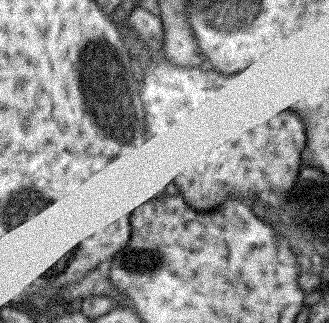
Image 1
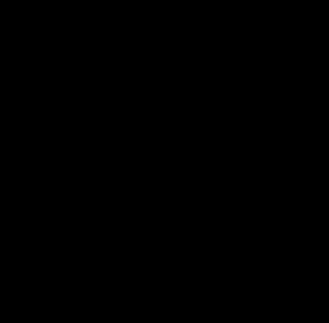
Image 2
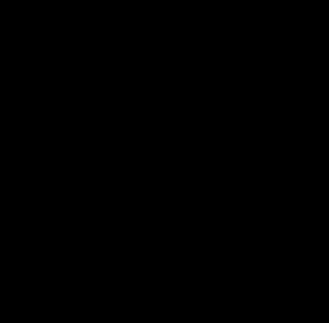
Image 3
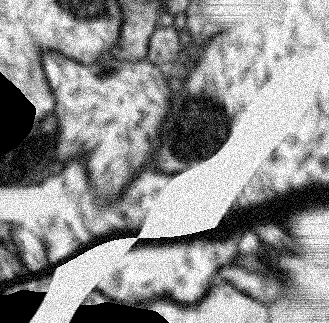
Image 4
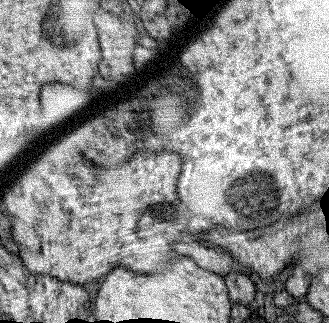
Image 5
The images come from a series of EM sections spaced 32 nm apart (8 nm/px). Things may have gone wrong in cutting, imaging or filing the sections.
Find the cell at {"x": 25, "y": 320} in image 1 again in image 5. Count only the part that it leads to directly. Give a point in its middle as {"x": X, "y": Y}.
{"x": 298, "y": 286}

